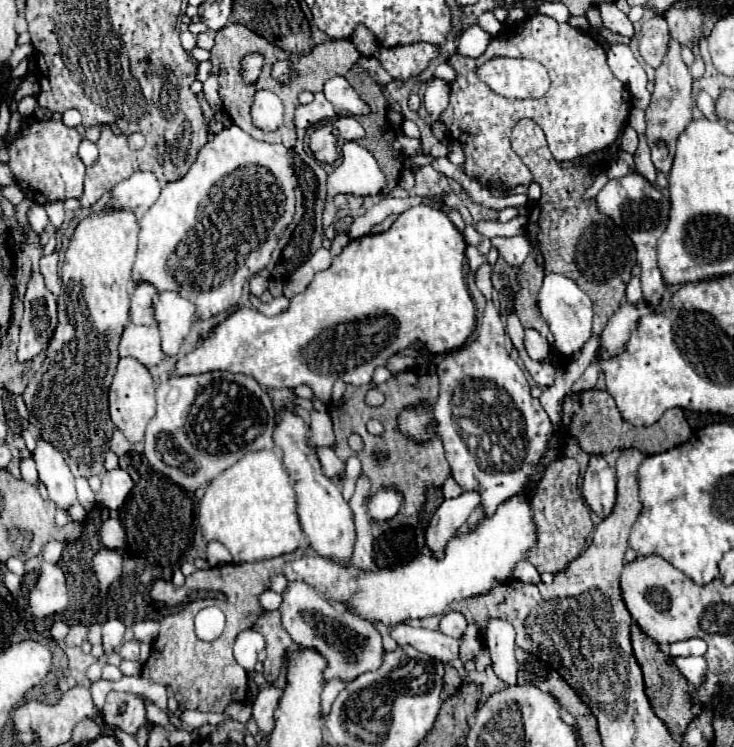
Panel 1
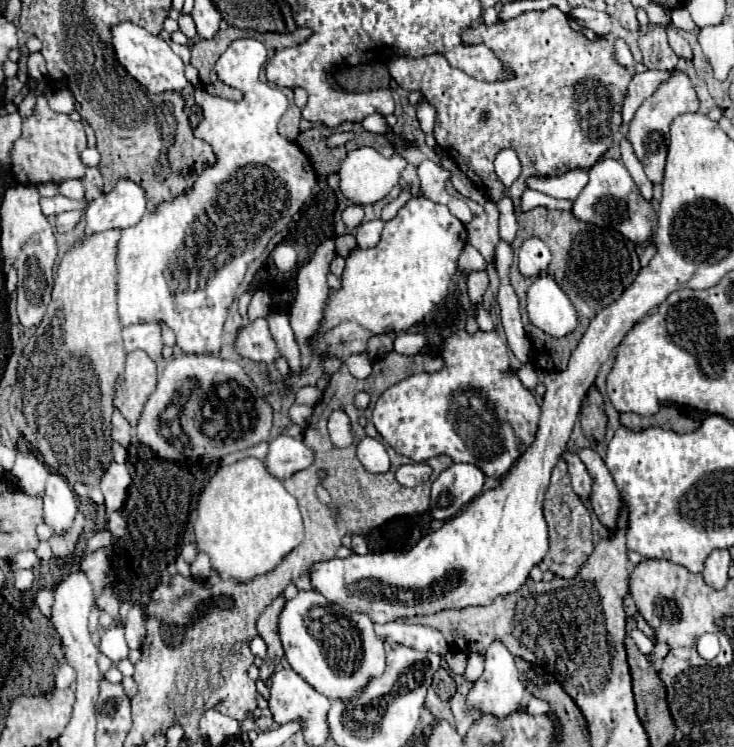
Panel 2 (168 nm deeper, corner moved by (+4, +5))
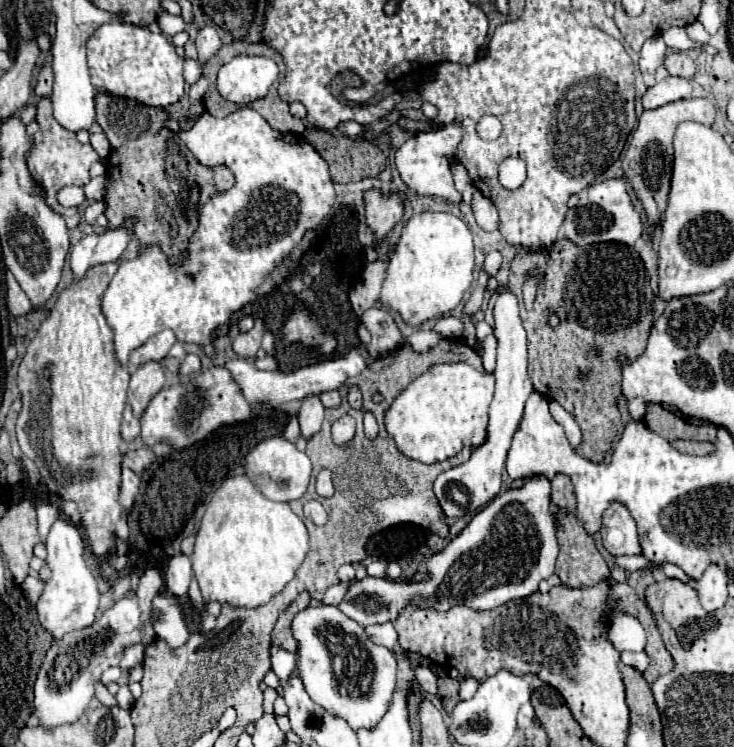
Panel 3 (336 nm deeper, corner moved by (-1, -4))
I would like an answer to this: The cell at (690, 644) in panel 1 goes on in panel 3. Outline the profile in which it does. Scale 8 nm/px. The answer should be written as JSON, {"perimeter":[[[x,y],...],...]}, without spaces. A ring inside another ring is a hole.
{"perimeter":[[[624,651],[622,657],[620,657],[620,663],[622,665],[632,665],[636,667],[638,671],[646,671],[650,667],[650,657],[642,651],[642,653],[630,653],[630,651]]]}

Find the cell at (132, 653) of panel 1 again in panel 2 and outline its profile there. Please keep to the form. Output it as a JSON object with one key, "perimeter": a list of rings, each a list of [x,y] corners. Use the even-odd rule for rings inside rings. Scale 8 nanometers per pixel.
{"perimeter":[[[135,604],[131,606],[127,618],[125,618],[125,638],[131,650],[141,648],[141,642],[145,638],[145,616],[143,616],[143,606]]]}

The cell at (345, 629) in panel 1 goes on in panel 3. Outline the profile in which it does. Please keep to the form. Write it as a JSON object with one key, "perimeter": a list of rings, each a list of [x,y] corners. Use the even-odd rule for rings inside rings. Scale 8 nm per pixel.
{"perimeter":[[[306,607],[292,621],[292,637],[298,641],[296,671],[306,687],[310,699],[322,705],[328,713],[342,717],[356,731],[374,727],[386,711],[386,705],[396,687],[396,657],[382,645],[376,645],[366,635],[364,627],[346,617],[338,607]]]}

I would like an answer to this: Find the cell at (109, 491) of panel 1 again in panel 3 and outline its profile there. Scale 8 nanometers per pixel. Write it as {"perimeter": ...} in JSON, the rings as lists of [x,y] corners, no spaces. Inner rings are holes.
{"perimeter":[[[122,469],[122,485],[120,485],[120,495],[118,495],[122,507],[130,511],[138,495],[140,495],[140,477],[130,469]]]}

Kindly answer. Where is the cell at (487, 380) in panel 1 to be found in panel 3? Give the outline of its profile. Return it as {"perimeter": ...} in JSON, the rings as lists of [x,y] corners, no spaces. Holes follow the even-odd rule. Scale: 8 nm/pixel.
{"perimeter":[[[442,363],[430,367],[422,377],[412,381],[388,407],[384,423],[390,439],[402,455],[418,463],[442,463],[464,447],[476,449],[488,439],[488,405],[494,395],[494,373],[476,371],[466,363]]]}

